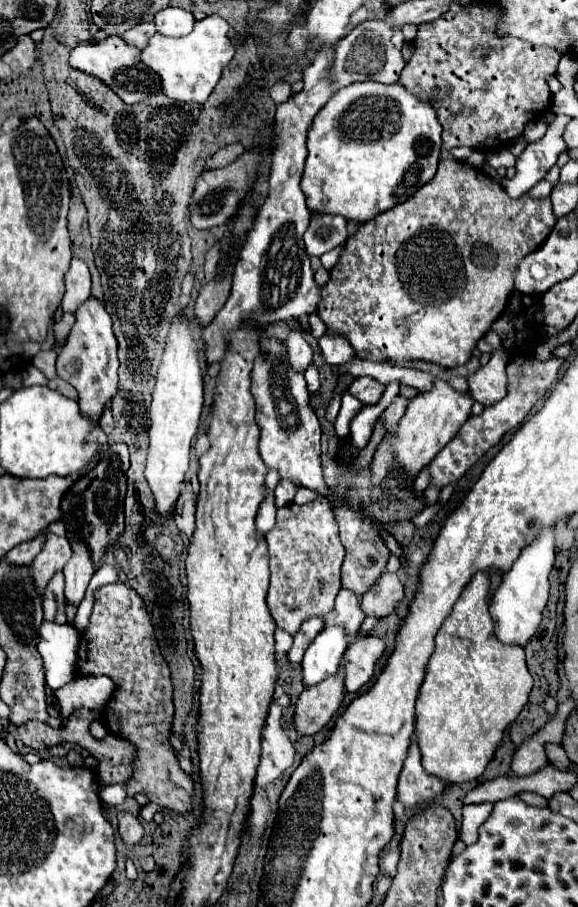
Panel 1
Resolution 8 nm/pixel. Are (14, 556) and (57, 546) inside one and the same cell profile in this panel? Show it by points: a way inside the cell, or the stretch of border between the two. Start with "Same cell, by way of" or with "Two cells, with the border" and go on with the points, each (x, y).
Two cells, with the border (30, 565), (35, 560), (35, 557), (39, 555), (41, 549), (43, 549), (44, 547), (46, 532)

